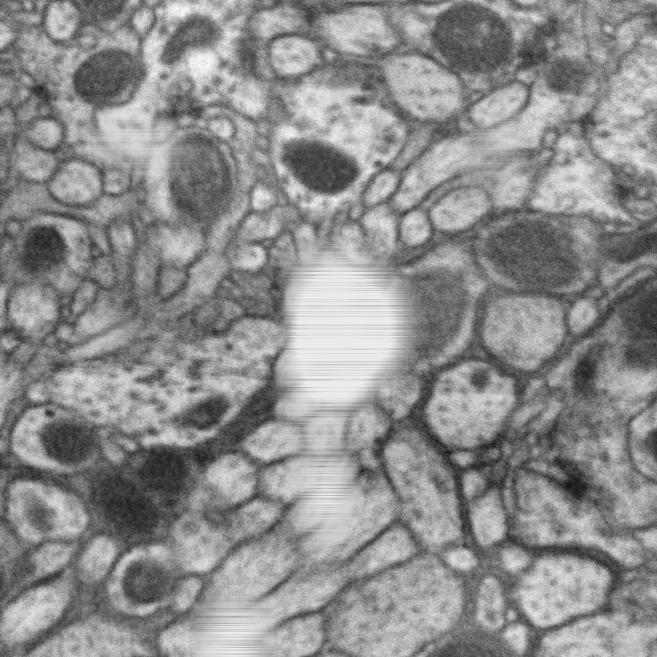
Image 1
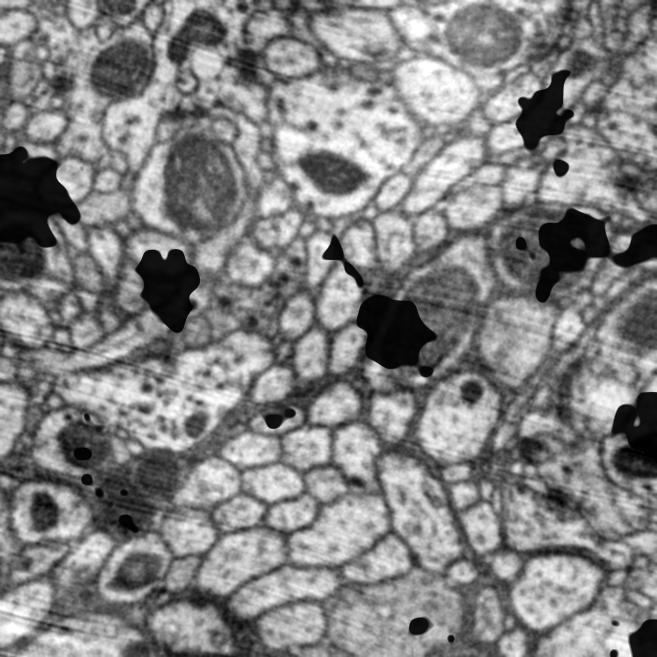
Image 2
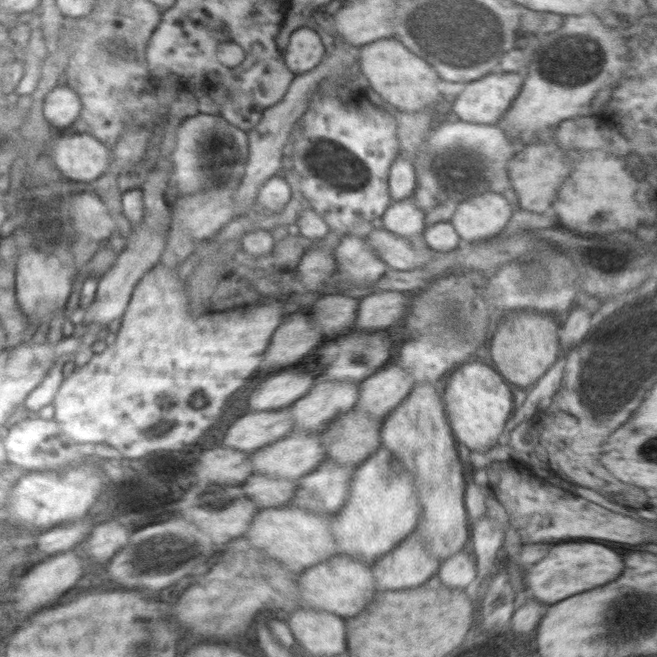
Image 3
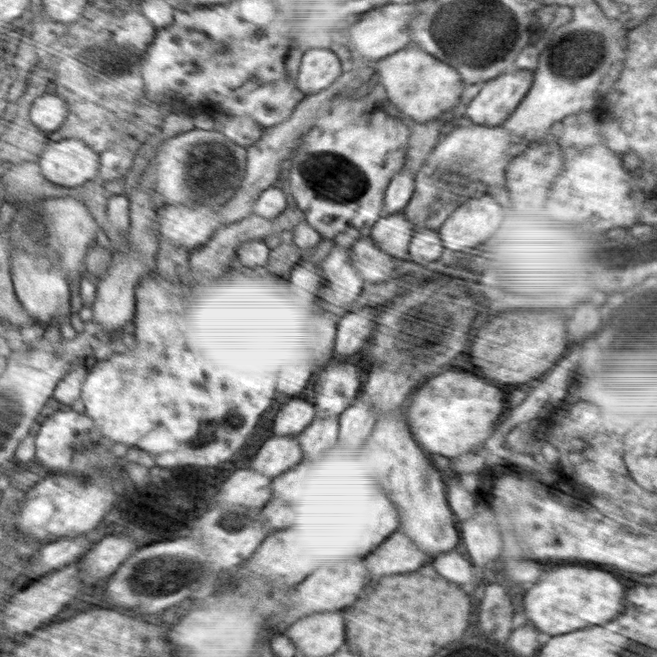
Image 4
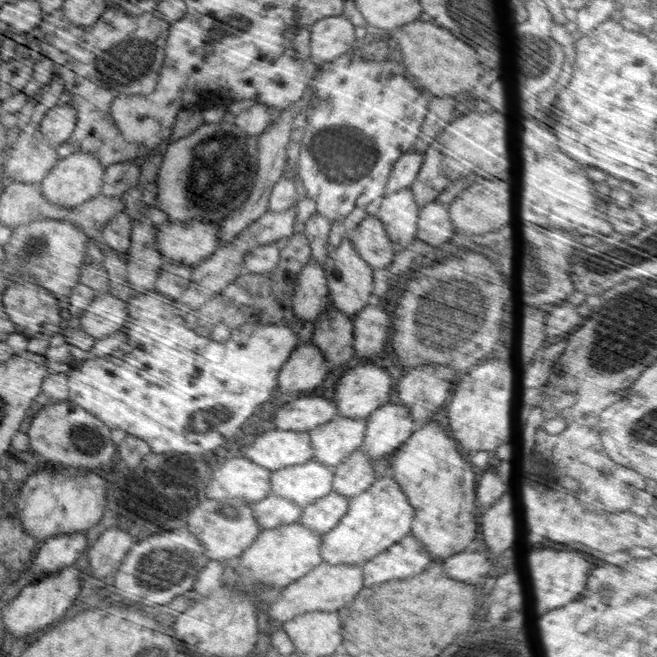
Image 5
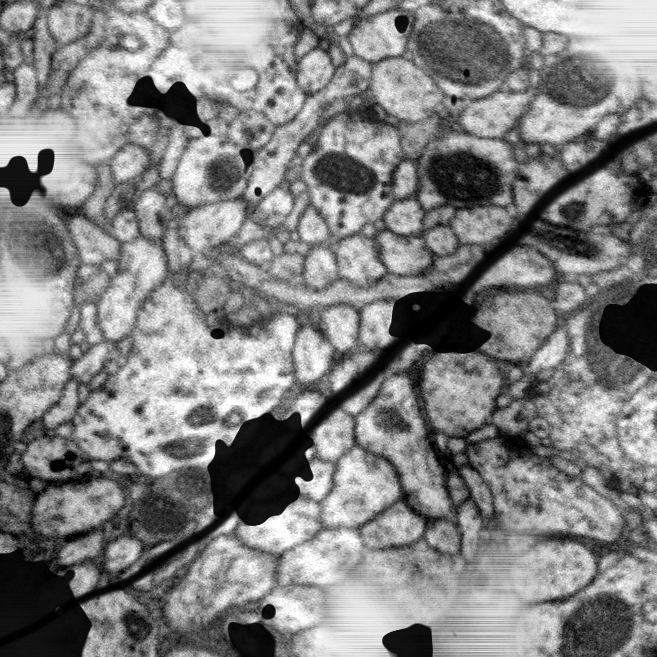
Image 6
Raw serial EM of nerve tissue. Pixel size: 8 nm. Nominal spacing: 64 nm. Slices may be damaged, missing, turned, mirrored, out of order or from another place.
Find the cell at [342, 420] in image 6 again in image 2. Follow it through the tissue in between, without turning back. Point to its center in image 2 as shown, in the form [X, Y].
[325, 484]

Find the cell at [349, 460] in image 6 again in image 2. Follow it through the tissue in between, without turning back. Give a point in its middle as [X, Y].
[348, 527]

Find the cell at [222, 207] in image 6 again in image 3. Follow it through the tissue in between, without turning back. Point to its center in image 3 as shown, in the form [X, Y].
[204, 217]

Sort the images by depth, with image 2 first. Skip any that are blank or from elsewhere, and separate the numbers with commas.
2, 1, 5, 4, 3, 6

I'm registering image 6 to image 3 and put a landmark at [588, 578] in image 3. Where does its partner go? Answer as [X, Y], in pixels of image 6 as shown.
[559, 584]

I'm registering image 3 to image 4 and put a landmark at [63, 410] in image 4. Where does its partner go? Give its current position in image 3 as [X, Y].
[31, 418]

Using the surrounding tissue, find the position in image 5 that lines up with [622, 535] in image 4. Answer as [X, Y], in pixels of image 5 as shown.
[593, 513]

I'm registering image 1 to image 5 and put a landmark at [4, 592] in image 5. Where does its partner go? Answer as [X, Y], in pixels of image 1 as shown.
[5, 593]

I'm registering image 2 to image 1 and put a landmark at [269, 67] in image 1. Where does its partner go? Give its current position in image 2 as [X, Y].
[268, 68]

